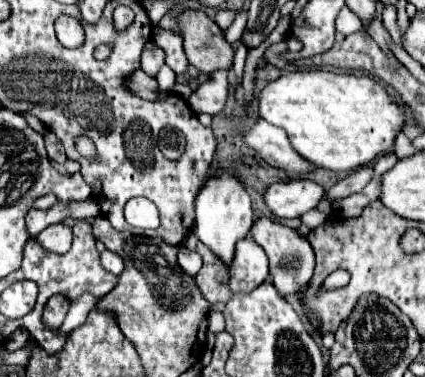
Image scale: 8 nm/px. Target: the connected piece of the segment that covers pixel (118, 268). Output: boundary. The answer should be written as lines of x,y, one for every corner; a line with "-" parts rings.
105,250
105,252
101,252
101,260
107,266
107,270
113,270
113,274
119,276
123,272
123,258
119,254

